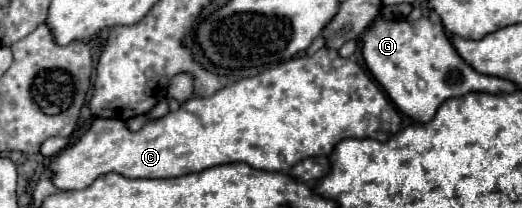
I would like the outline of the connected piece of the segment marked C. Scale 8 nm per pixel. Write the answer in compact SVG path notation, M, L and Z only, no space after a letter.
M320 48L314 56L296 56L296 58L290 58L278 66L272 66L268 70L264 70L262 74L258 76L252 76L252 78L242 78L230 86L224 86L222 90L218 90L214 96L210 98L190 98L186 100L178 112L168 112L166 116L162 118L148 118L146 124L138 130L138 132L132 132L128 130L120 120L106 120L106 118L96 118L92 128L72 146L68 146L66 150L62 150L58 156L54 156L48 164L48 170L52 170L52 184L58 188L58 190L80 190L80 188L86 188L90 186L98 176L102 174L108 174L108 172L116 172L116 174L122 174L126 178L176 178L176 176L184 176L184 174L190 174L190 172L200 172L200 170L206 170L210 166L218 166L218 164L230 164L230 162L244 162L256 170L268 170L268 172L290 172L290 168L294 164L298 164L300 160L304 158L314 158L314 156L330 156L332 150L336 148L338 142L346 140L346 138L372 138L372 140L378 140L378 142L386 142L388 138L392 138L394 134L398 134L400 130L400 114L396 112L396 108L386 100L384 92L378 88L378 84L370 78L370 74L356 62L348 60L348 58L342 58L338 54L338 50L334 48Z

